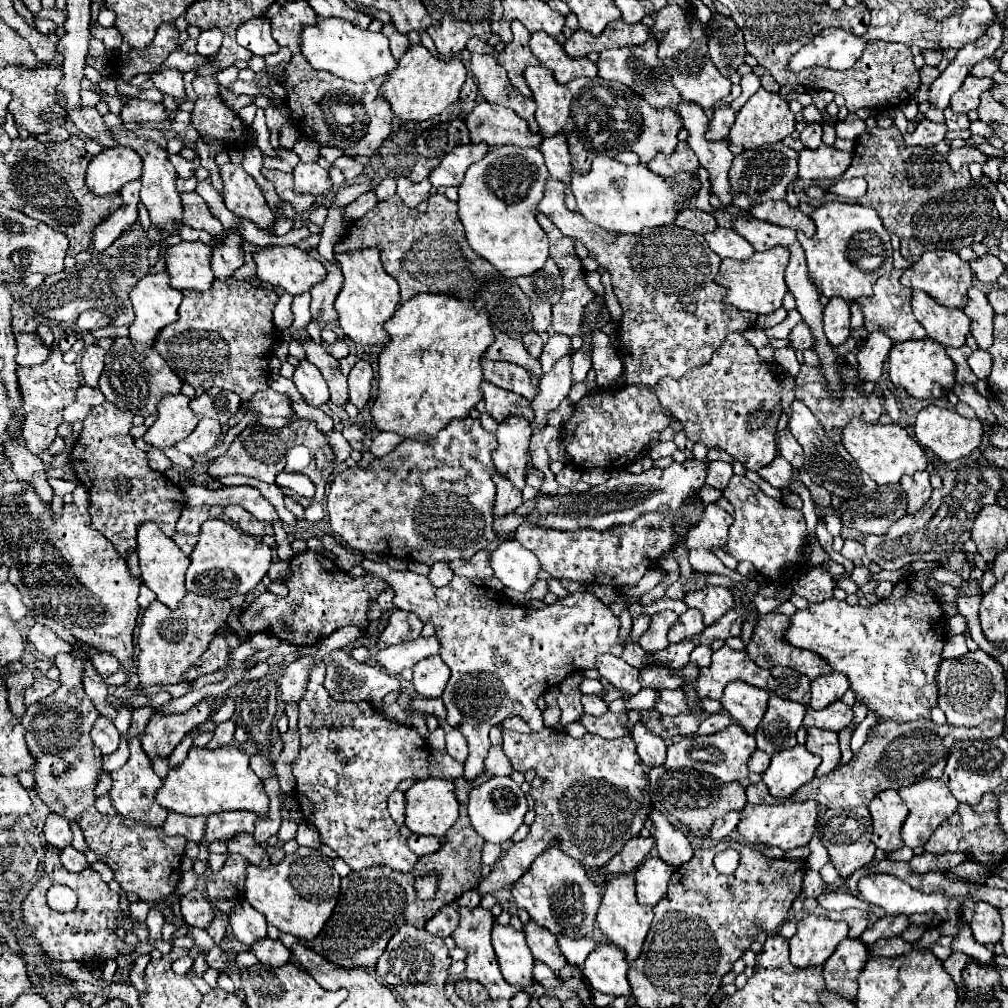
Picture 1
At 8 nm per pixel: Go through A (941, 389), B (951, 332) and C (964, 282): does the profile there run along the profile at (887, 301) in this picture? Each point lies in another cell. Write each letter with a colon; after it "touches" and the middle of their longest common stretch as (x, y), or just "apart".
A: touches (910, 340)
B: touches (914, 314)
C: touches (901, 283)

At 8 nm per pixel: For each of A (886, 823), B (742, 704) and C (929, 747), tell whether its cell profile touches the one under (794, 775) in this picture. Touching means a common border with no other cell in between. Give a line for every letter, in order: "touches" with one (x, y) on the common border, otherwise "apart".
A: apart
B: apart
C: touches (801, 787)

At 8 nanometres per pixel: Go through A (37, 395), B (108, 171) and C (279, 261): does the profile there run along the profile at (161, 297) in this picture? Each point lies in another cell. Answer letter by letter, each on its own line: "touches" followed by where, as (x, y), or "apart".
A: apart
B: apart
C: apart

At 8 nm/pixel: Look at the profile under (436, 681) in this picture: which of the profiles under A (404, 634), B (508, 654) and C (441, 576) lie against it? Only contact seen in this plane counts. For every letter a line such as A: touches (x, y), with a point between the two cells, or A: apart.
A: apart
B: touches (449, 672)
C: apart

